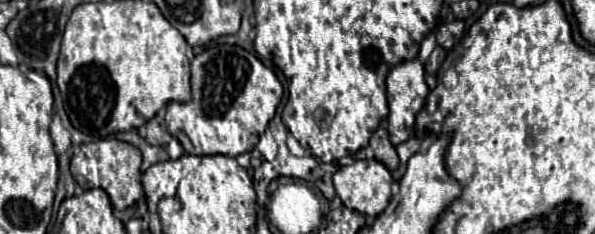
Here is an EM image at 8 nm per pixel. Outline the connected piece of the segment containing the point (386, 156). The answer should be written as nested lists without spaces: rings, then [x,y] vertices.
[[[379,126],[373,136],[371,136],[371,142],[364,149],[366,152],[366,159],[375,159],[379,162],[383,162],[387,168],[391,168],[391,172],[399,166],[399,158],[397,158],[397,152],[395,152],[395,146],[389,142],[389,134],[387,134],[387,128],[385,126]]]

